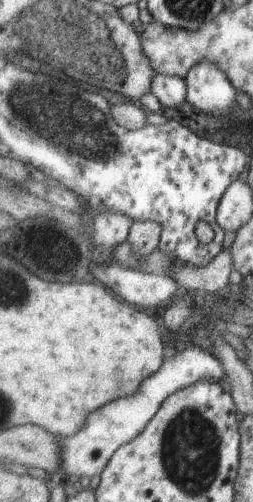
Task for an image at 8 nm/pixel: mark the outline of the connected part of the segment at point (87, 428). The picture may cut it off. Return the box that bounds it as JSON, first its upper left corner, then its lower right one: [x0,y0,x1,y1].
[56,344,227,479]

